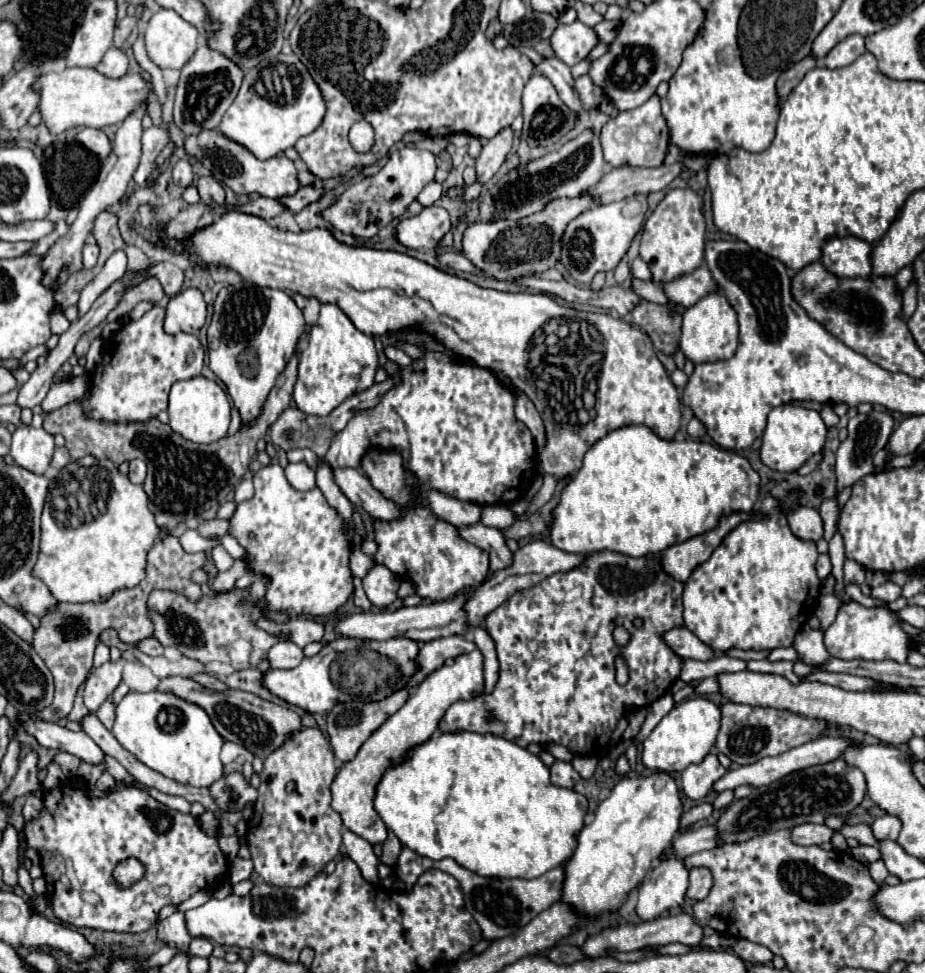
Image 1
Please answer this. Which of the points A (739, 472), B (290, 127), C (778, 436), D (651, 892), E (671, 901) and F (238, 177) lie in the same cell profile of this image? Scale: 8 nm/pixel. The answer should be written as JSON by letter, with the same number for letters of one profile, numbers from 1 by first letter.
{"A":1,"B":2,"C":3,"D":4,"E":4,"F":5}

